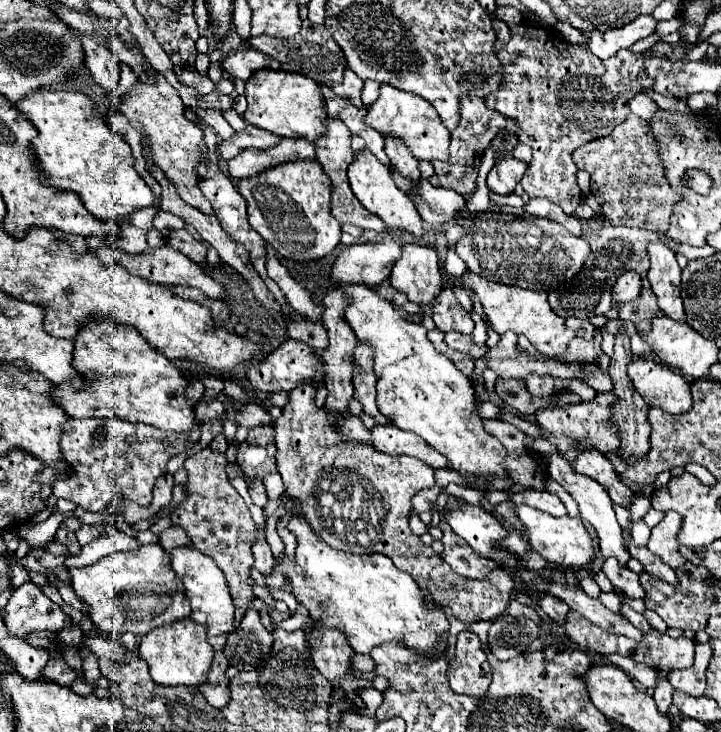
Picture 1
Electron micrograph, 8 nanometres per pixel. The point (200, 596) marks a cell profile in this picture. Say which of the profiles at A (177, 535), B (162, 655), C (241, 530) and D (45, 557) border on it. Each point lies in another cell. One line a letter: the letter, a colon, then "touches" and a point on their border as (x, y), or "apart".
A: touches (178, 546)
B: touches (199, 624)
C: touches (219, 568)
D: apart

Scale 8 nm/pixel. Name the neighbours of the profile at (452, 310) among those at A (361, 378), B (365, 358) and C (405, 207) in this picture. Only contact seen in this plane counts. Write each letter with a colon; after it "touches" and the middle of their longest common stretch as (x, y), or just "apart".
A: apart
B: apart
C: apart

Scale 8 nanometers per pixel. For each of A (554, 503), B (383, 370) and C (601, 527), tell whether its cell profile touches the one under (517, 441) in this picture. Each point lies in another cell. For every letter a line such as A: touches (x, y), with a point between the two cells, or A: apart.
A: touches (537, 489)
B: touches (499, 442)
C: touches (547, 468)

